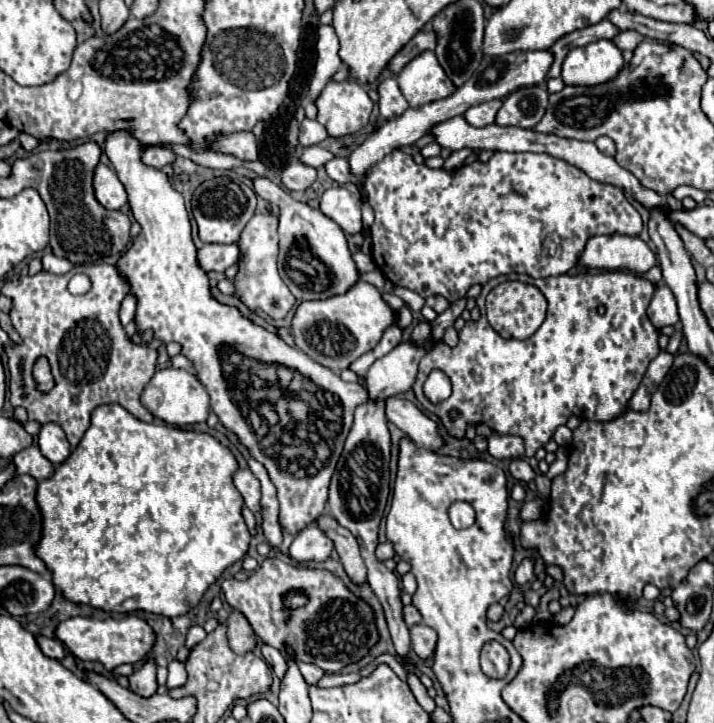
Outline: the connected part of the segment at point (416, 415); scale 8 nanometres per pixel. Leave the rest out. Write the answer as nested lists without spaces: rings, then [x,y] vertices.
[[[387,399],[387,419],[417,445],[427,449],[439,449],[445,445],[443,437],[439,435],[439,425],[407,399]]]

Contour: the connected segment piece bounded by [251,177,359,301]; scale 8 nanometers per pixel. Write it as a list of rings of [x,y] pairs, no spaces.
[[[255,177],[251,181],[259,197],[279,205],[279,275],[297,301],[327,299],[347,293],[347,289],[359,281],[359,271],[347,247],[343,229],[319,209],[311,209],[307,203],[291,199],[271,179]]]

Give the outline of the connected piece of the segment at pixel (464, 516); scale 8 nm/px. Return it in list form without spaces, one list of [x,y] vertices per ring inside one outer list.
[[[453,503],[449,507],[449,517],[455,529],[465,529],[475,523],[475,511],[469,503]]]

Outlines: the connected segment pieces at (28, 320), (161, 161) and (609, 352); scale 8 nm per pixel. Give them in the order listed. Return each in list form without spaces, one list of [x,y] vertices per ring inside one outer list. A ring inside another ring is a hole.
[[[109,263],[75,265],[63,275],[39,271],[37,275],[11,279],[1,289],[13,303],[9,317],[23,339],[21,345],[5,347],[11,403],[25,407],[29,419],[61,425],[71,447],[77,447],[89,429],[93,409],[103,403],[119,403],[137,419],[153,421],[153,415],[141,405],[139,395],[155,373],[157,351],[133,343],[119,321],[119,307],[129,291],[127,281]],[[75,273],[85,273],[91,279],[91,289],[85,295],[71,295],[67,291],[67,283]],[[39,357],[47,357],[55,381],[53,389],[45,393],[37,389],[33,379],[33,365]],[[21,359],[25,361],[23,371],[19,369]],[[21,393],[27,393],[27,397],[23,399]]]
[[[147,147],[143,153],[143,161],[151,167],[157,167],[157,169],[173,163],[175,157],[177,157],[175,151],[169,147]]]
[[[599,271],[599,273],[579,273],[579,275],[559,275],[547,279],[533,279],[529,275],[499,275],[483,285],[477,301],[481,307],[481,319],[477,323],[465,323],[459,333],[457,347],[447,347],[445,343],[433,345],[429,341],[431,327],[429,323],[419,323],[411,331],[411,339],[427,347],[427,355],[421,359],[419,375],[413,385],[413,391],[419,403],[435,413],[445,429],[453,437],[463,437],[469,423],[487,423],[493,431],[503,435],[519,435],[525,439],[525,455],[533,457],[539,447],[543,447],[555,433],[559,425],[565,425],[569,417],[579,417],[587,421],[613,421],[629,409],[629,399],[637,391],[649,361],[659,355],[659,329],[655,329],[647,317],[647,305],[653,297],[655,285],[631,271]],[[503,281],[523,281],[531,283],[545,295],[549,307],[543,325],[529,339],[503,339],[485,319],[485,295]],[[597,307],[605,307],[605,315],[597,313]],[[433,369],[441,369],[449,375],[453,383],[453,393],[441,403],[431,403],[423,395],[423,383]],[[457,409],[459,415],[453,419],[449,413]]]

